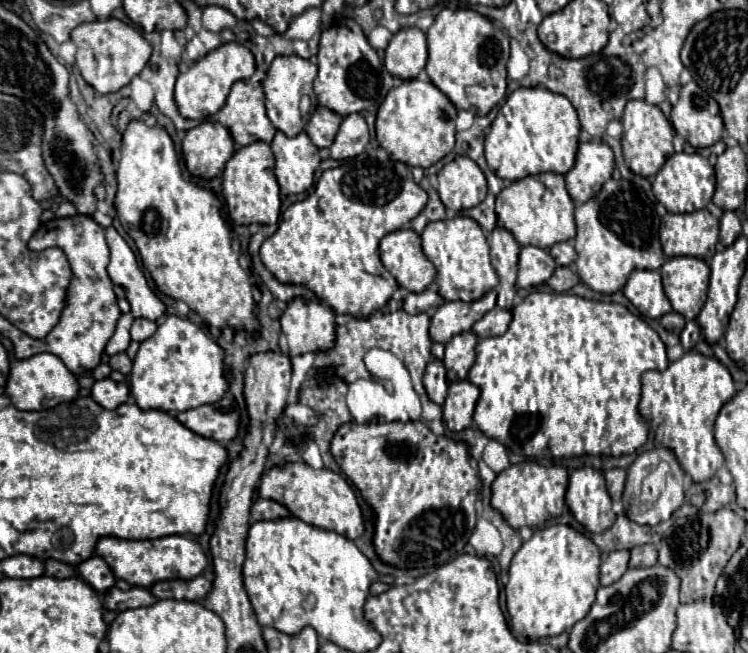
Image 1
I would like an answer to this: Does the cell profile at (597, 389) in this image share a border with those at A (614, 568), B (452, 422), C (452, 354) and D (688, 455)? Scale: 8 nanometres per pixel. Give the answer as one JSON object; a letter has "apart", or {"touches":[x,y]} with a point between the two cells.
{"A":"apart","B":{"touches":[477,399]},"C":{"touches":[474,360]},"D":{"touches":[640,392]}}

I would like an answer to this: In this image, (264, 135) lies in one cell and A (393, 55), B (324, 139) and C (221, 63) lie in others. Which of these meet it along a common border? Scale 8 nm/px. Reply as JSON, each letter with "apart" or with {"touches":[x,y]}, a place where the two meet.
{"A":"apart","B":"apart","C":{"touches":[228,94]}}

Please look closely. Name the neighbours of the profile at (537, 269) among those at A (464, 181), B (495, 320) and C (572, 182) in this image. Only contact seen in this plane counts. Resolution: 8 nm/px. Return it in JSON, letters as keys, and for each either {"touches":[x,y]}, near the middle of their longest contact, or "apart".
{"A":"apart","B":"apart","C":"apart"}

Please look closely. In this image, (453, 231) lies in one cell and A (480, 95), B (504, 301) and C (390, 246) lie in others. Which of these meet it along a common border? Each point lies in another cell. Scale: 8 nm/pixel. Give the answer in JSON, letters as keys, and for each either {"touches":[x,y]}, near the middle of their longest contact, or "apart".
{"A":"apart","B":{"touches":[490,261]},"C":{"touches":[428,259]}}

